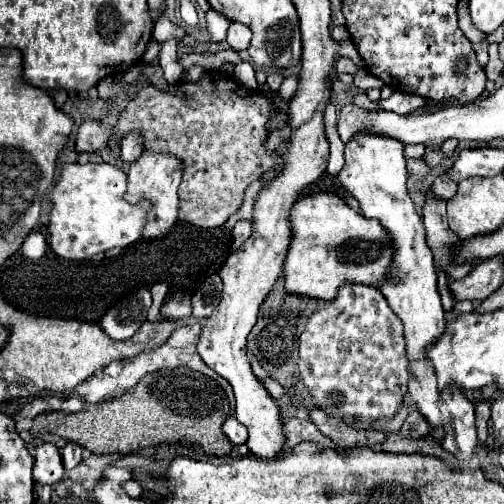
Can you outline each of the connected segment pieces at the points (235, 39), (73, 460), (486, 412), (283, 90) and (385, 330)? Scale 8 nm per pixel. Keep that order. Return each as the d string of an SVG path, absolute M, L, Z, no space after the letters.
M240 22L230 24L228 36L226 36L226 42L230 44L230 48L234 48L236 52L242 52L242 50L248 48L250 38L252 38L252 32L250 32L250 28L246 24L240 24Z
M68 442L60 452L62 452L62 462L66 470L72 470L82 462L82 448L74 442Z
M476 400L474 402L474 410L476 410L476 430L478 430L478 442L486 442L488 436L488 420L490 420L490 406L486 400Z
M288 76L284 82L282 82L282 86L280 86L280 96L282 98L292 98L294 96L294 92L296 92L296 84L298 84L298 80L296 80L298 76Z
M346 284L336 300L312 314L300 336L298 366L314 406L348 422L392 418L408 392L402 322L376 286Z

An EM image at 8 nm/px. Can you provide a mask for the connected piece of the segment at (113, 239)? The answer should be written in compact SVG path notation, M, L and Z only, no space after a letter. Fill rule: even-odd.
M64 164L60 178L56 180L50 200L52 210L48 214L48 244L66 260L86 260L94 254L110 248L126 248L140 240L148 202L136 206L124 200L126 194L126 172L112 164Z

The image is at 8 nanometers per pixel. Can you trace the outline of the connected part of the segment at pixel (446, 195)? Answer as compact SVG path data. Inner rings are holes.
M444 172L434 180L432 188L434 188L434 194L444 198L444 200L450 200L456 194L456 182L452 178L444 176Z

